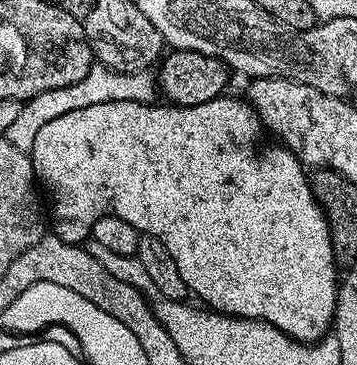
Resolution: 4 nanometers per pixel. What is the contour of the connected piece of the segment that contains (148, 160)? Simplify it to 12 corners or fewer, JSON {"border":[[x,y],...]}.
{"border":[[246,99],[101,102],[29,155],[50,231],[157,238],[192,297],[300,342],[341,272]]}

